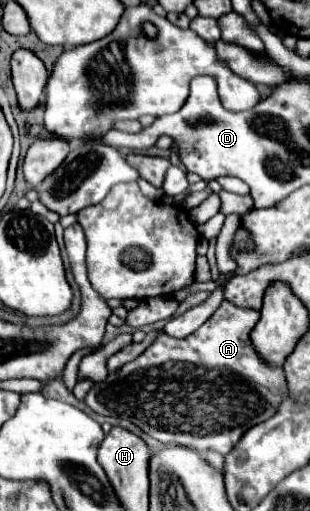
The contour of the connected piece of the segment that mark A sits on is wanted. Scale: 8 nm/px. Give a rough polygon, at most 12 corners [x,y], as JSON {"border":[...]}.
{"border":[[225,299],[85,403],[225,455],[289,397]]}

